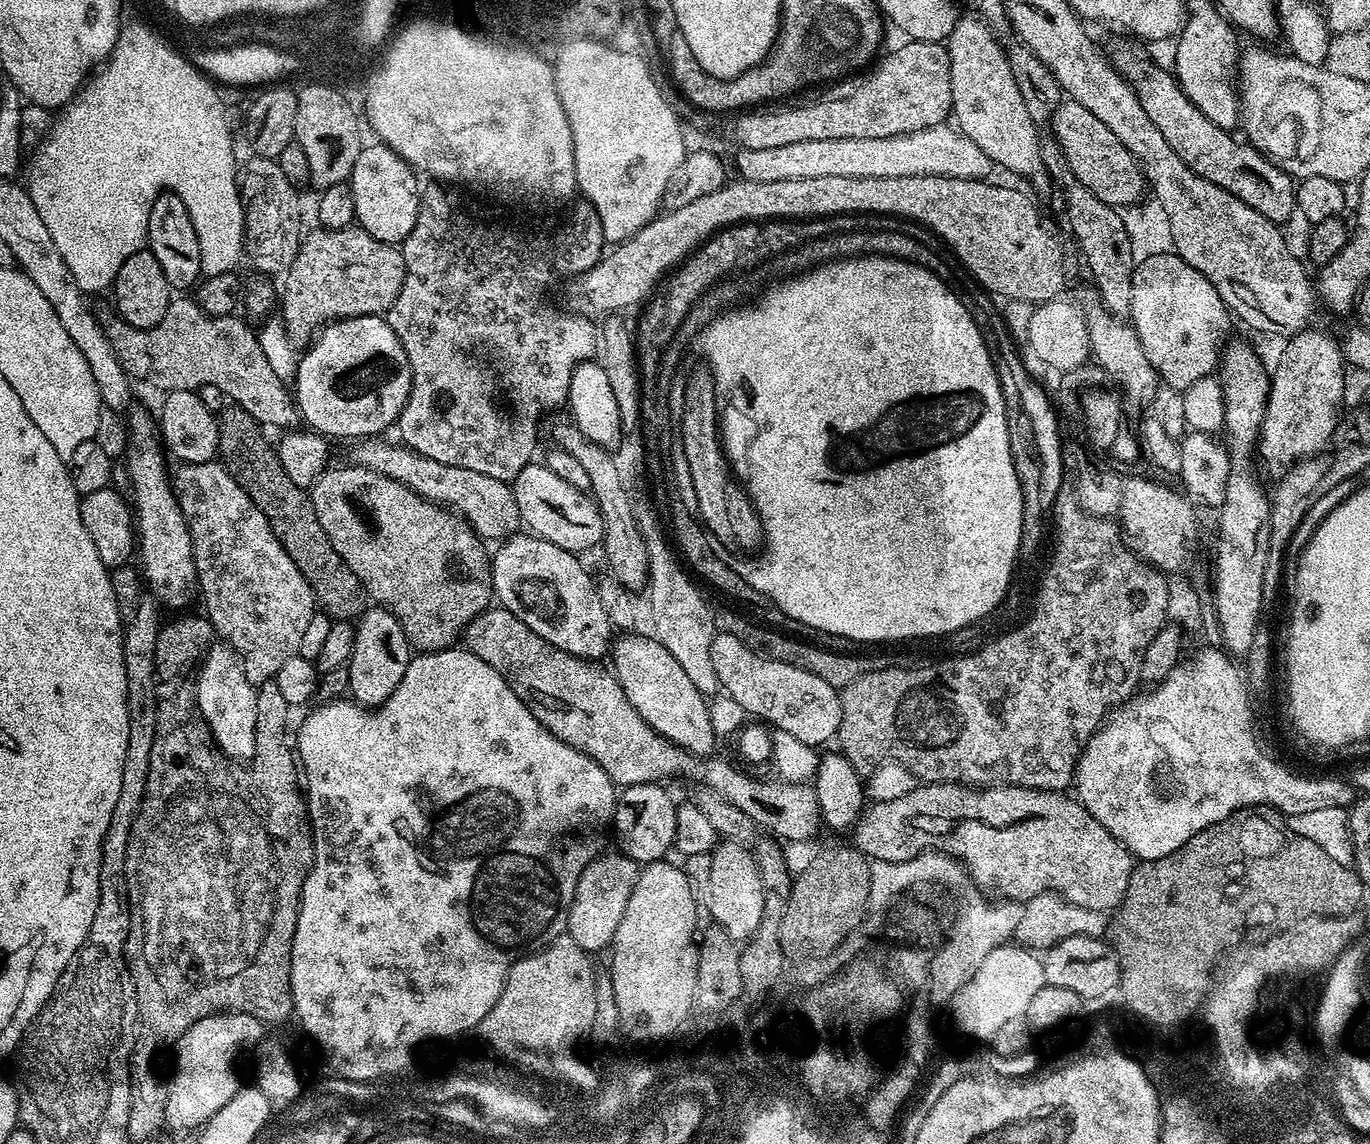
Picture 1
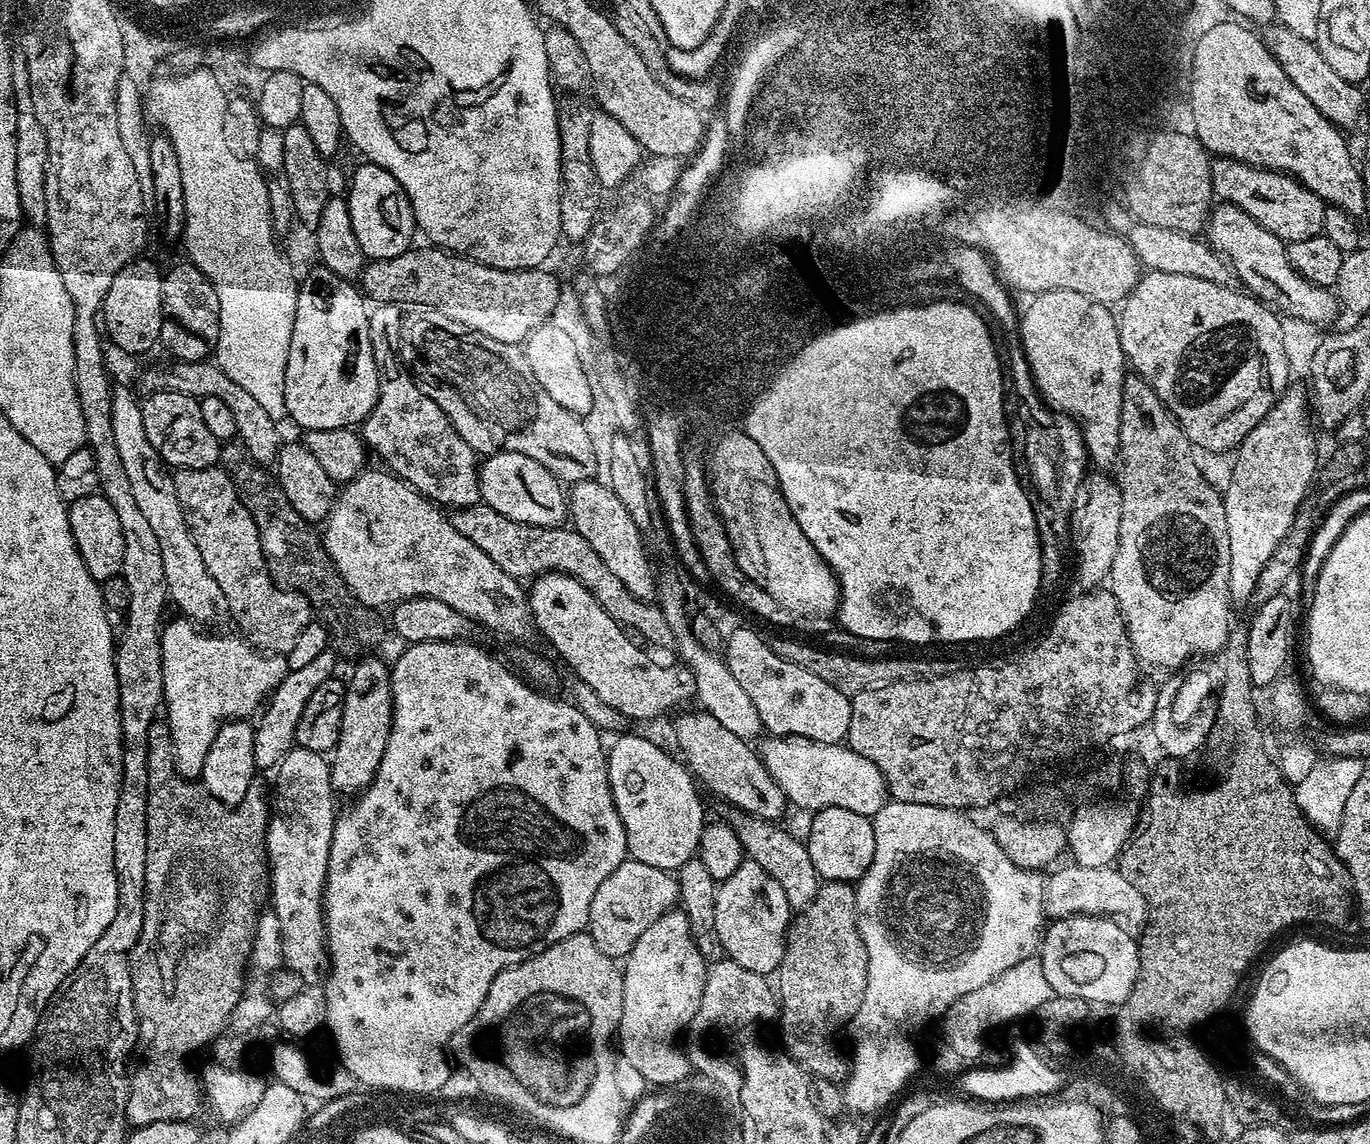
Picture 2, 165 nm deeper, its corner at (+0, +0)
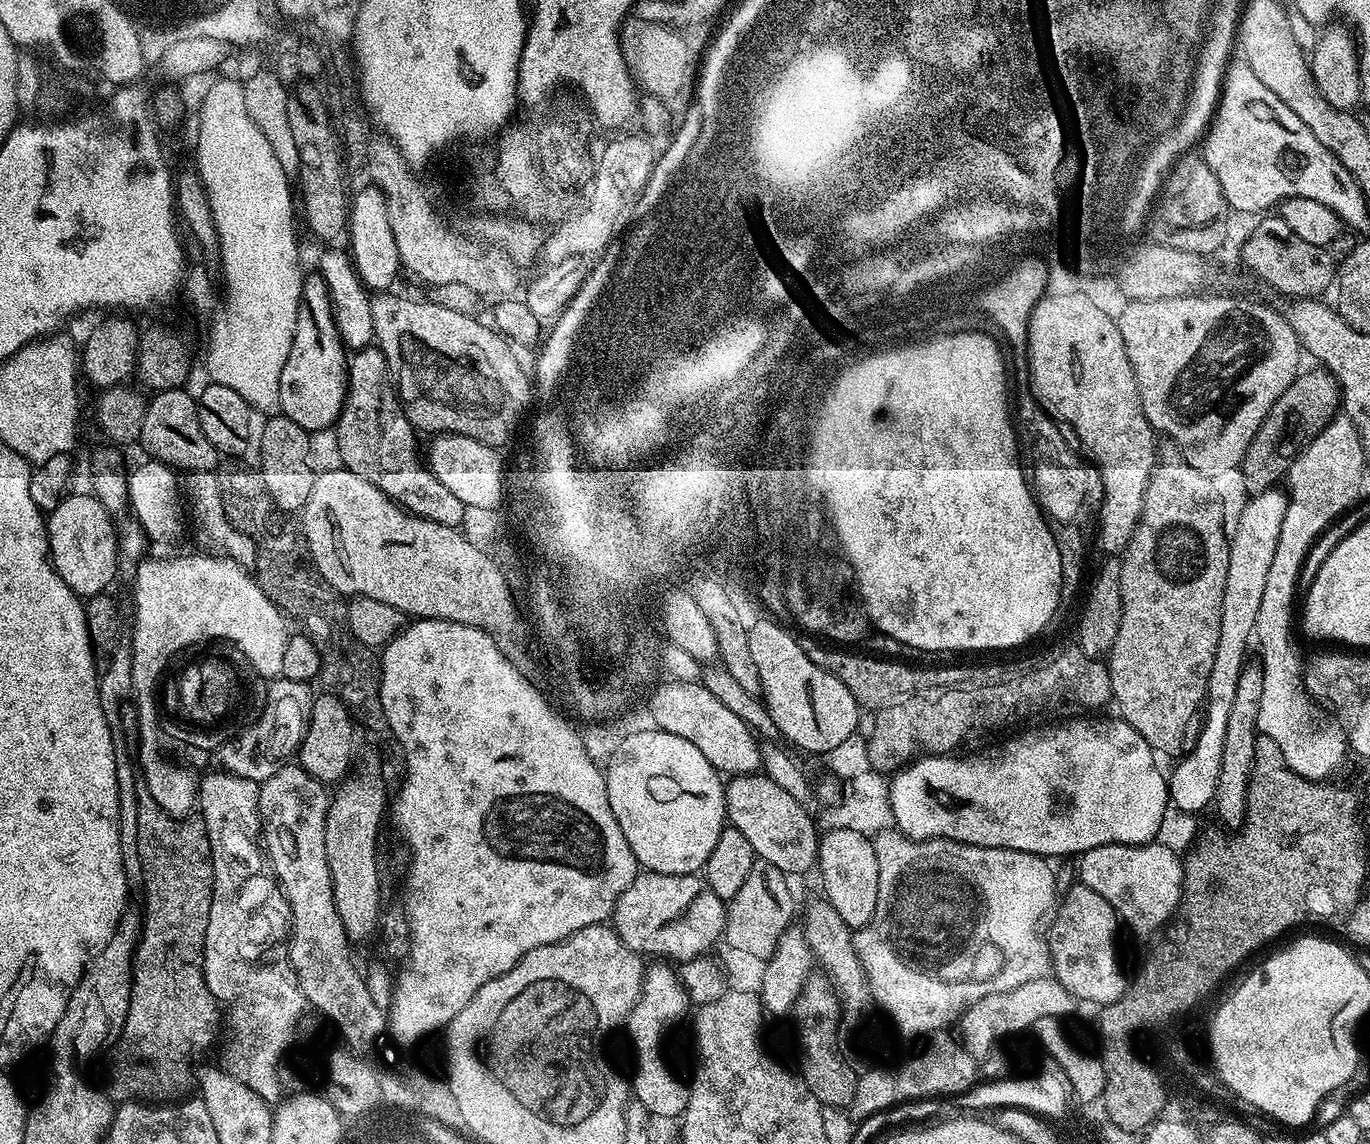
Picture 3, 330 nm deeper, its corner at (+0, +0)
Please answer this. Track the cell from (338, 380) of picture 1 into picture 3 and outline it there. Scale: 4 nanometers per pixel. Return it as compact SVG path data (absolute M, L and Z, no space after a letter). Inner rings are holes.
M318 274L305 275L300 285L300 305L290 358L286 358L286 366L282 366L278 405L282 415L290 418L290 422L298 422L308 434L331 429L344 409L349 359L332 317L332 303L328 301L328 288L323 278Z

